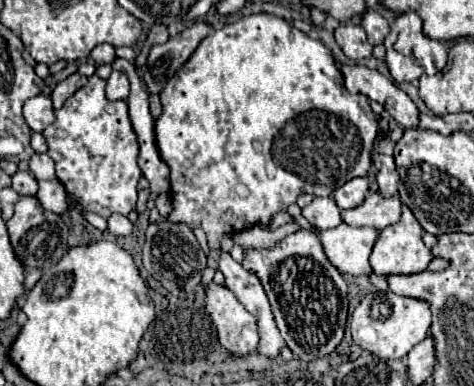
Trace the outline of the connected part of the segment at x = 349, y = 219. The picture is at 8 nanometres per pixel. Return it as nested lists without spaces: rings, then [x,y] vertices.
[[[371,193],[363,201],[363,205],[343,211],[343,221],[351,227],[375,227],[385,229],[397,223],[401,217],[401,201],[399,197],[385,199],[381,193]]]

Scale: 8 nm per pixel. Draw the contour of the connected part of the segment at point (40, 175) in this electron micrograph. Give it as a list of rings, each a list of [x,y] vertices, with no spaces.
[[[33,153],[33,157],[29,159],[29,167],[37,179],[55,179],[55,163],[45,153]]]

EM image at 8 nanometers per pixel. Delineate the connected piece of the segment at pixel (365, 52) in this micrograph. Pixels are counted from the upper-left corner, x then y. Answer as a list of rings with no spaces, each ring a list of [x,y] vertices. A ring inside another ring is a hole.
[[[339,25],[335,29],[335,41],[353,61],[361,61],[365,57],[371,57],[373,53],[373,45],[367,41],[367,35],[359,25]]]

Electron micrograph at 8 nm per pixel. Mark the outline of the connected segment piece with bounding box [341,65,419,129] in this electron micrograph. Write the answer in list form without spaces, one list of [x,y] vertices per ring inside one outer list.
[[[341,65],[341,71],[345,77],[345,87],[350,93],[367,95],[369,100],[381,103],[389,111],[389,115],[405,129],[419,127],[417,105],[409,99],[405,91],[393,85],[391,79],[383,77],[379,71],[359,65],[357,67]]]

